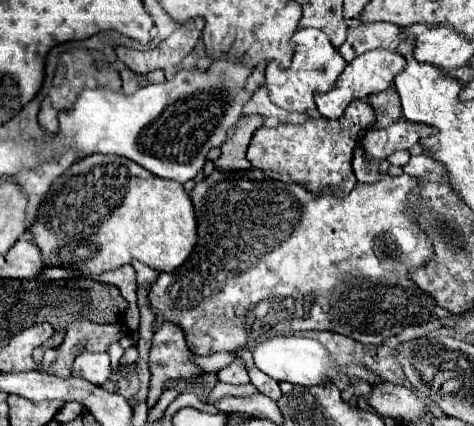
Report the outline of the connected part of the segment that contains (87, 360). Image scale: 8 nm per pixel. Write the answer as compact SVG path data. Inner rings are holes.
M83 352L73 362L73 376L83 378L95 386L101 386L111 380L111 374L113 368L105 352Z

